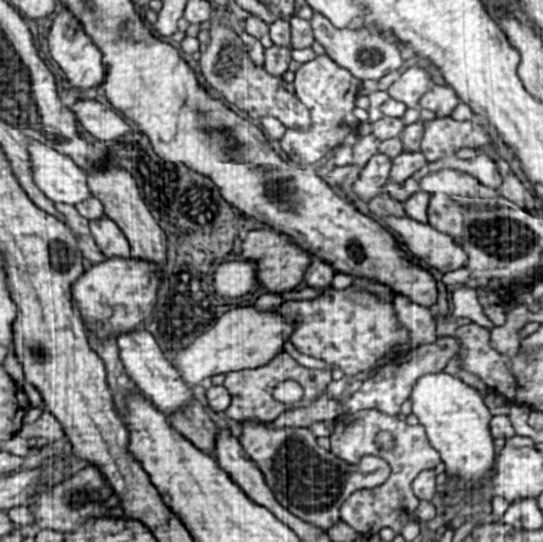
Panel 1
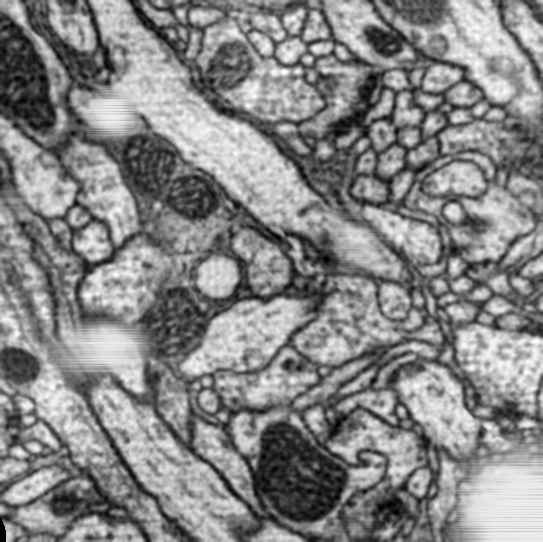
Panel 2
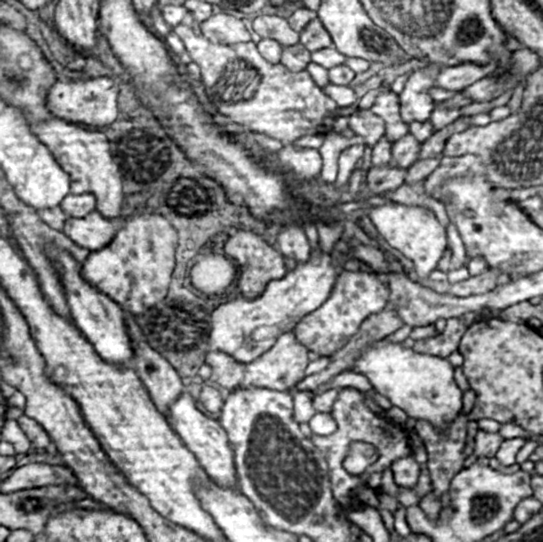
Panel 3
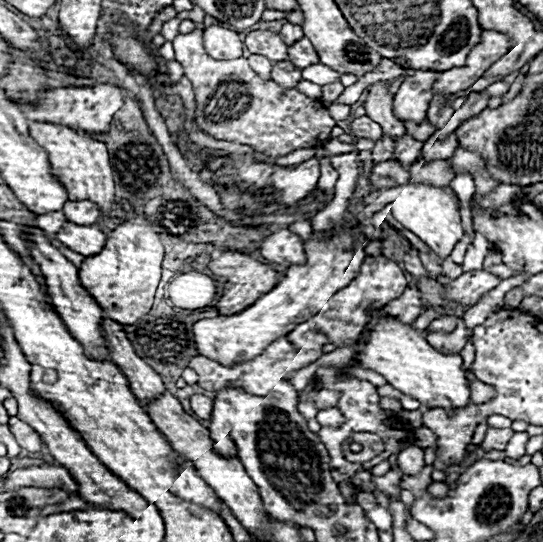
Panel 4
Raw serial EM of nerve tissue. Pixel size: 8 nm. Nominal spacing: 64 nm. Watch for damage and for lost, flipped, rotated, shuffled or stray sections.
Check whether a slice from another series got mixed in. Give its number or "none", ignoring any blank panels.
none

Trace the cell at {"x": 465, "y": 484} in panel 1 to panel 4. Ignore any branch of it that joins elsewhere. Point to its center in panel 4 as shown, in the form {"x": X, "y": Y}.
{"x": 407, "y": 362}

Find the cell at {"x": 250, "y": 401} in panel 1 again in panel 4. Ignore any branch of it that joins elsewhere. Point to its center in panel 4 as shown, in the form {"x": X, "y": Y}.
{"x": 261, "y": 377}

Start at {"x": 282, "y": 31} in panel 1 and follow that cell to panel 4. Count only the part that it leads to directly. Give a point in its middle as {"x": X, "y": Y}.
{"x": 292, "y": 33}

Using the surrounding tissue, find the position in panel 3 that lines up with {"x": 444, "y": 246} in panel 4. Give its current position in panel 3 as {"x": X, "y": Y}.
{"x": 428, "y": 257}

